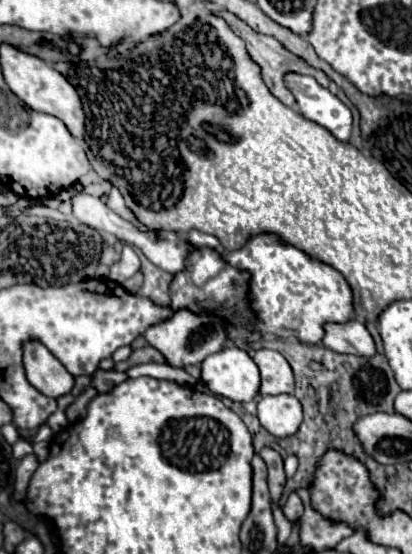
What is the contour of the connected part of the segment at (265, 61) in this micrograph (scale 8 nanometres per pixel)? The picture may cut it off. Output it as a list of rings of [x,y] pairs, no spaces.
[[[253,33],[253,37],[249,37],[245,41],[245,45],[247,45],[249,57],[261,67],[261,77],[263,77],[267,89],[287,107],[295,105],[295,99],[291,99],[291,91],[285,87],[285,81],[283,81],[283,77],[289,71],[317,77],[317,83],[321,83],[321,87],[329,85],[329,79],[323,71],[311,69],[303,59],[299,59],[297,55],[283,49],[279,45],[279,41],[273,37]]]

